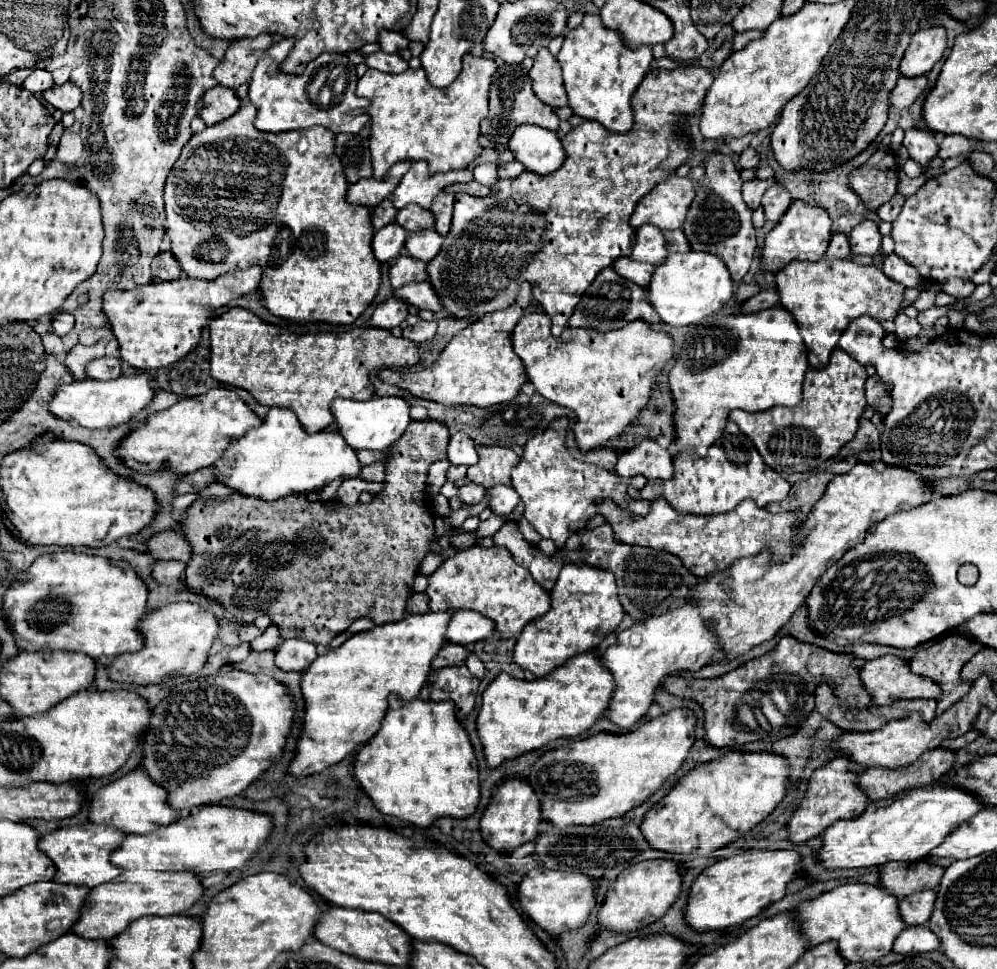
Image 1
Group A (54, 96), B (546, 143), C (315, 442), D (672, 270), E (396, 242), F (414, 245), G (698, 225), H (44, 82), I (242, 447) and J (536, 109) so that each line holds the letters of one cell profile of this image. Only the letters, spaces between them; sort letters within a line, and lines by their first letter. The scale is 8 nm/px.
A
B
C I
D
E
F
G
H
J

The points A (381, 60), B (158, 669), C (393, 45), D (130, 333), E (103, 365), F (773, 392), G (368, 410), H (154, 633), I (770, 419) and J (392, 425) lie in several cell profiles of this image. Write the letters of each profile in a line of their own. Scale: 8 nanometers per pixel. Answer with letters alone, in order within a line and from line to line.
A
B H
C
D
E
F
G J
I

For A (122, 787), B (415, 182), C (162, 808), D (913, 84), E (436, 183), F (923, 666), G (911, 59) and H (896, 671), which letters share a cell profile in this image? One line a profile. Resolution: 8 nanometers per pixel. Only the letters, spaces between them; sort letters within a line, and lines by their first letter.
A C
B E
D
F
G
H

